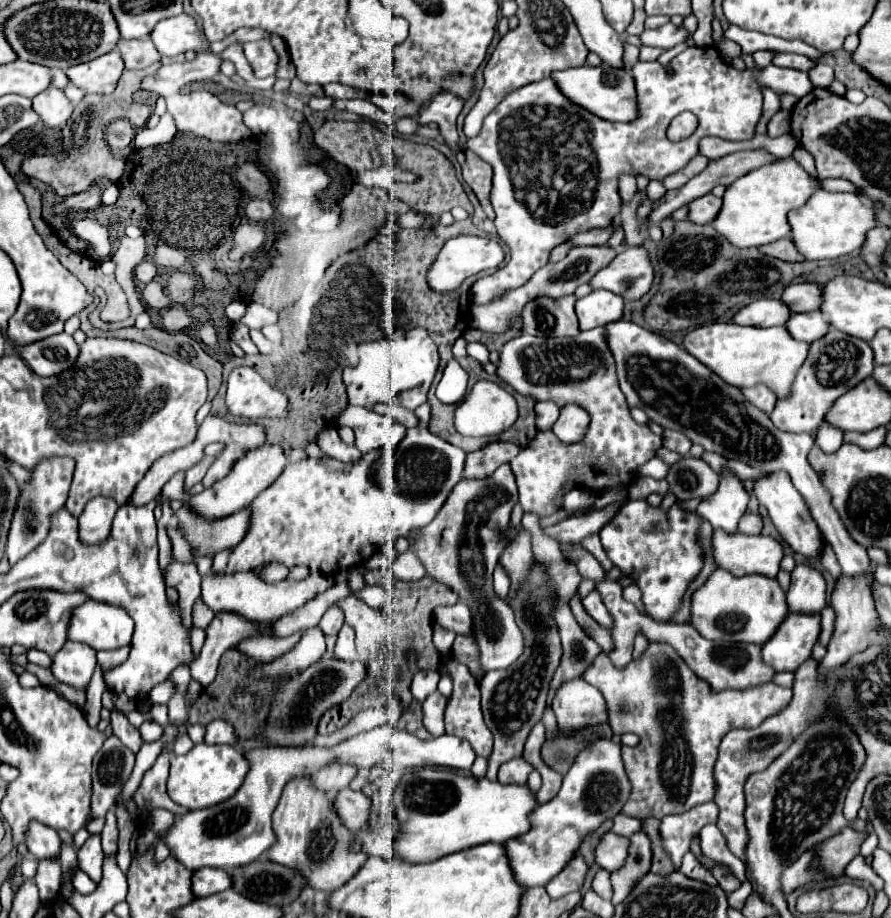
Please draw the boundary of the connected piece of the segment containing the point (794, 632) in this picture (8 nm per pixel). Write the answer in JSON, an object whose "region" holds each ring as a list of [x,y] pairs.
{"region":[[[789,614],[763,646],[763,660],[777,672],[793,672],[807,658],[821,632],[821,614]]]}

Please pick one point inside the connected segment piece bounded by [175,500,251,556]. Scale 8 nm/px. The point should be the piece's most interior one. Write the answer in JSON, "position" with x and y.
{"position":[207,537]}

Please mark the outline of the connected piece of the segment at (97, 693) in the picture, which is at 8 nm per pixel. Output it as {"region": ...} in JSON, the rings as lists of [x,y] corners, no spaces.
{"region":[[[97,664],[86,691],[87,699],[83,708],[85,718],[91,727],[96,727],[101,719],[102,695],[107,690],[105,683],[100,683],[100,678],[102,678],[102,670]]]}

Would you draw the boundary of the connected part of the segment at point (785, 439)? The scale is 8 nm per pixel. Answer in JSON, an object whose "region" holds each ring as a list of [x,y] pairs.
{"region":[[[617,320],[605,326],[605,340],[615,358],[617,380],[629,406],[639,406],[651,420],[663,428],[683,432],[693,444],[701,444],[705,450],[737,458],[761,472],[787,472],[805,498],[821,534],[833,546],[843,574],[857,576],[867,572],[867,550],[847,534],[845,524],[831,504],[831,492],[823,488],[817,472],[807,462],[807,454],[813,448],[809,434],[779,432],[767,414],[755,410],[743,398],[739,388],[725,384],[705,364],[661,334],[627,320]]]}

